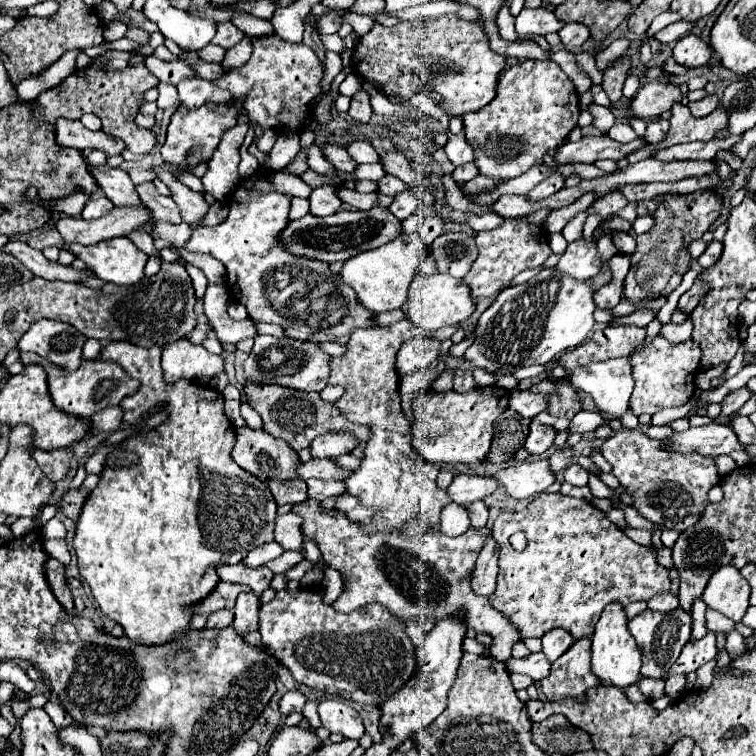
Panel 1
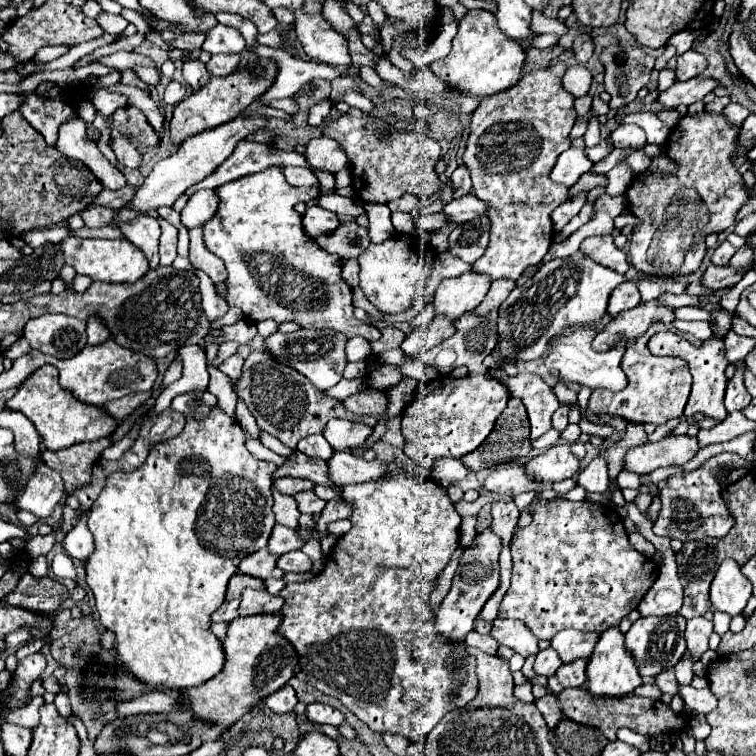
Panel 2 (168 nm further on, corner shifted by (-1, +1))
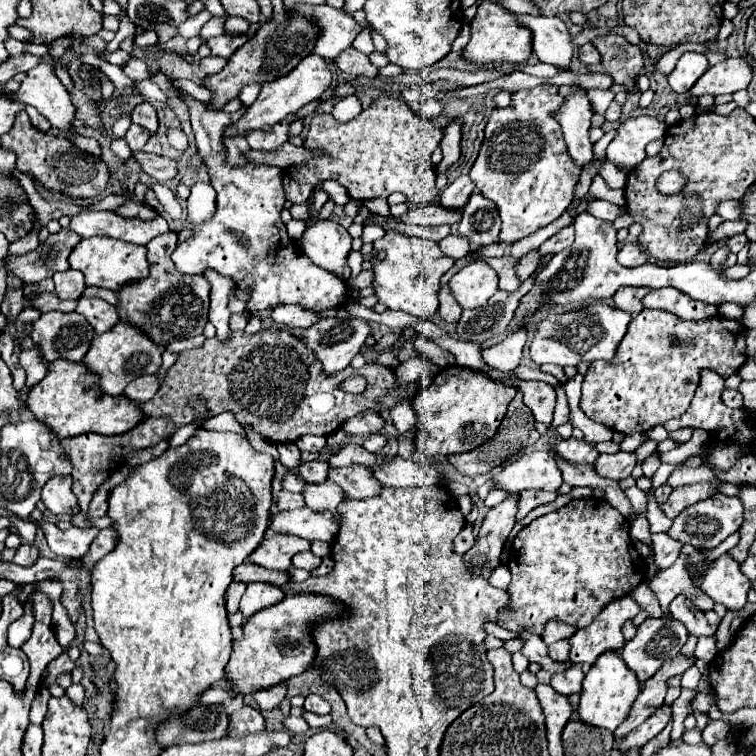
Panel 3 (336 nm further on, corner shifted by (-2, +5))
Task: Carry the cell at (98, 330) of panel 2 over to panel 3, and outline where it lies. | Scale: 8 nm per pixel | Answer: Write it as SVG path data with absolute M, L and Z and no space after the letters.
M81 297L75 311L95 327L95 333L105 333L119 321L117 309L99 297Z

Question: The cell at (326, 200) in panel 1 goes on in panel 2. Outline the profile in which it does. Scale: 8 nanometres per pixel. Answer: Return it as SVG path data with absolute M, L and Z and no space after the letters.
M314 205L314 207L308 207L306 209L306 215L304 215L302 225L304 225L306 233L314 239L314 237L318 237L322 233L334 231L340 225L340 221L338 221L336 213L328 211L328 209L322 209L320 205Z

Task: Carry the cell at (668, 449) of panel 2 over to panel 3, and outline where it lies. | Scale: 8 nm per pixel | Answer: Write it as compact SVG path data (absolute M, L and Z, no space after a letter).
M619 451L615 455L601 455L601 459L595 461L595 471L601 475L601 477L607 477L607 479L615 479L615 481L621 481L625 477L631 475L631 471L635 469L637 465L637 455L635 453L625 453L625 451Z

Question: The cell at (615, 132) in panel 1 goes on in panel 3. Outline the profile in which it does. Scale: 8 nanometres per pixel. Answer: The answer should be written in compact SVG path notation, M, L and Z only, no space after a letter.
M631 117L621 127L617 137L607 147L607 159L615 165L635 169L645 159L645 147L649 141L663 137L667 125L655 117Z

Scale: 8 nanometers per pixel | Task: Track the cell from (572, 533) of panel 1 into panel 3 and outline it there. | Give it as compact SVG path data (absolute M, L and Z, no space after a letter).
M573 499L565 507L533 519L513 539L507 563L513 579L509 607L499 621L509 631L543 633L547 621L557 619L587 627L599 611L637 587L647 567L629 537L629 521L605 499Z

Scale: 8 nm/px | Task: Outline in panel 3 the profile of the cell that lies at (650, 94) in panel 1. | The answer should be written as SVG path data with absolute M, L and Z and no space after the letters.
M727 57L715 67L707 69L703 77L689 91L691 95L719 95L719 93L735 93L747 89L753 77L753 67L745 57Z

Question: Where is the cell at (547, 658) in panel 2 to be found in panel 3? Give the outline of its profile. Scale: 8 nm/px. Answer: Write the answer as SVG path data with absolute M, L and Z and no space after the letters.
M561 639L553 645L549 645L549 657L555 659L555 661L561 661L561 663L567 663L569 661L569 641L567 639Z

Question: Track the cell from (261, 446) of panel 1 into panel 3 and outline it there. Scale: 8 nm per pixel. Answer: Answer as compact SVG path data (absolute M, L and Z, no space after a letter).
M349 465L341 469L333 467L329 471L329 479L345 491L347 499L369 499L381 493L381 483L377 483L369 467L363 465Z

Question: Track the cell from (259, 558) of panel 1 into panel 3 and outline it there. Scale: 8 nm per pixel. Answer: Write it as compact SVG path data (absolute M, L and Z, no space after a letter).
M309 507L293 509L293 511L281 511L273 517L271 529L275 533L291 533L309 541L333 541L339 531L339 523L335 521L331 511L315 513Z

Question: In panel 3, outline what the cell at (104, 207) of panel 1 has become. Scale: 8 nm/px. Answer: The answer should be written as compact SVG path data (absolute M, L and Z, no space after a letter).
M83 211L71 217L69 229L81 237L113 237L135 245L147 245L153 237L167 233L167 221L157 217L153 221L123 219L113 211Z

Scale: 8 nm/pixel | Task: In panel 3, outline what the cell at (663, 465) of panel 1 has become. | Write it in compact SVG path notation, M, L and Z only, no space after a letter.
M723 493L713 495L711 499L699 501L697 505L687 507L677 519L673 519L673 527L669 535L681 543L689 543L697 549L713 549L721 541L725 541L731 533L739 531L743 523L743 505L737 497L727 497Z

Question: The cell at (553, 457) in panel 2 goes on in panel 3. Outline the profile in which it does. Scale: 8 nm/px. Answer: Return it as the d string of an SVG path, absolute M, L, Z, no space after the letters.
M575 437L561 441L557 445L557 453L563 459L567 459L567 461L573 461L573 463L589 463L589 465L593 465L595 459L599 457L599 451L593 445L589 445L585 441L579 441Z

